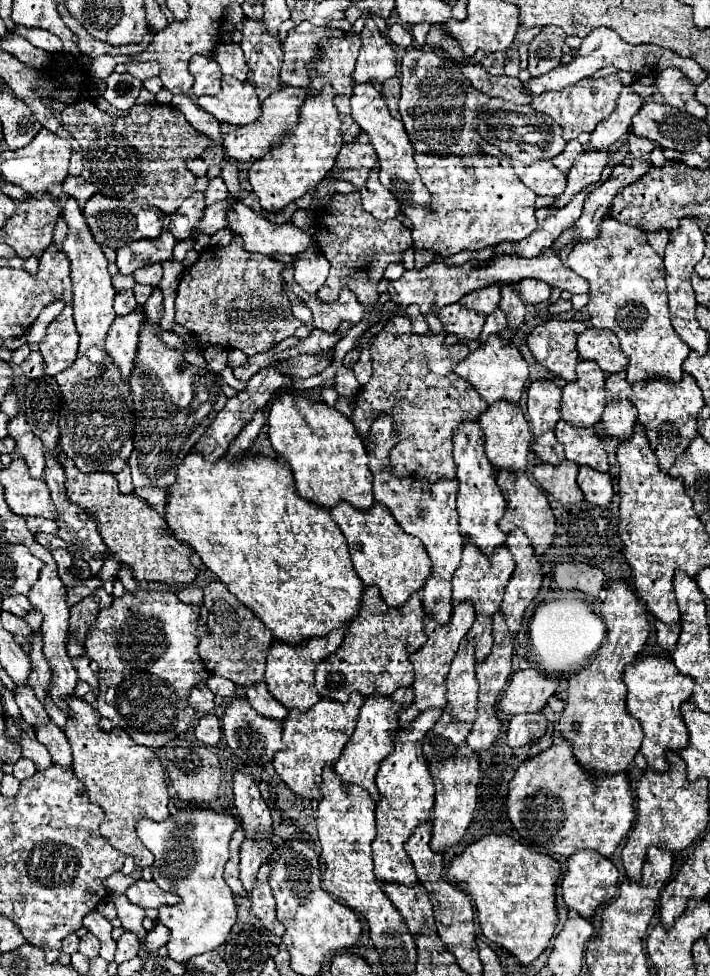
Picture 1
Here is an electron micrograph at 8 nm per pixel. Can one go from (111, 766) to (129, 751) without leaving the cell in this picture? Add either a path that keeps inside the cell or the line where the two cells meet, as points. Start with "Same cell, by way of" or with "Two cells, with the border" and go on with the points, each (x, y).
Same cell, by way of (123, 761)

